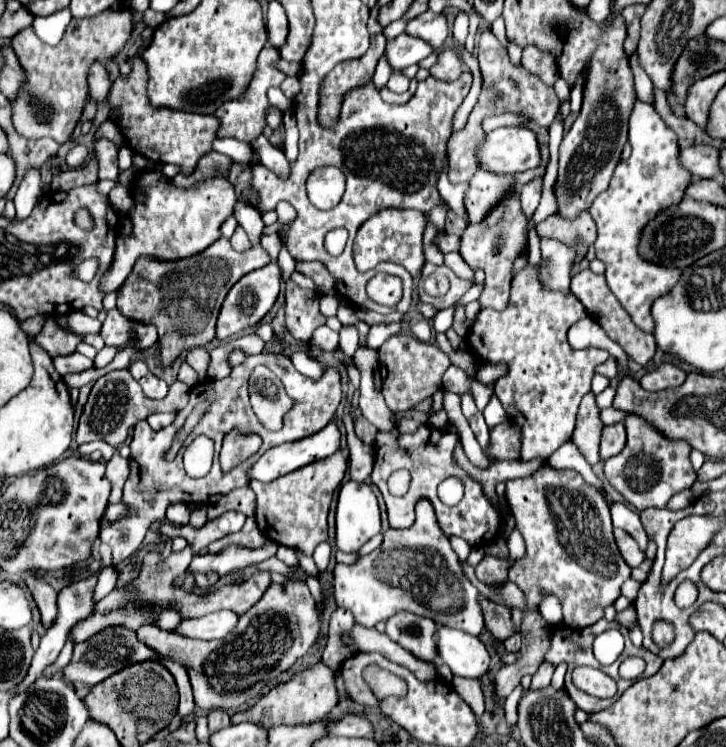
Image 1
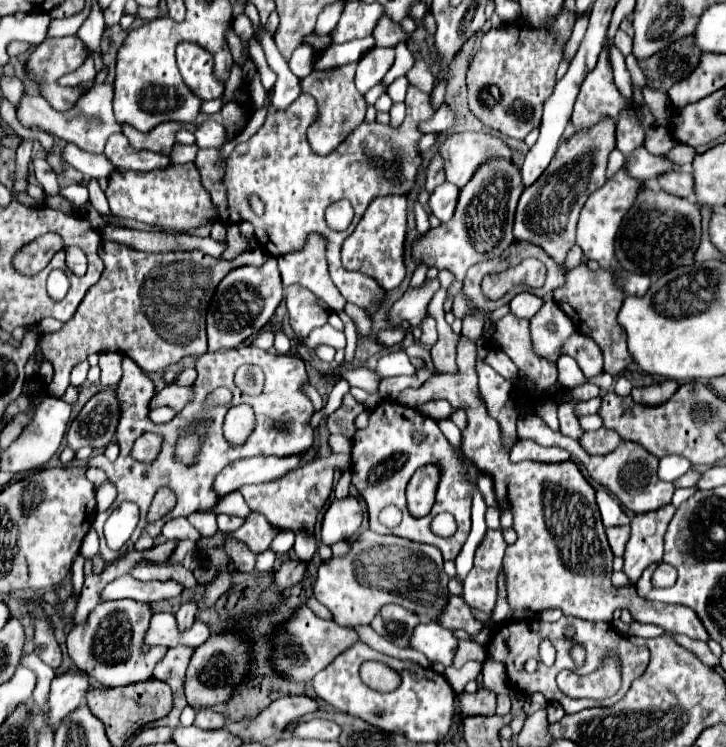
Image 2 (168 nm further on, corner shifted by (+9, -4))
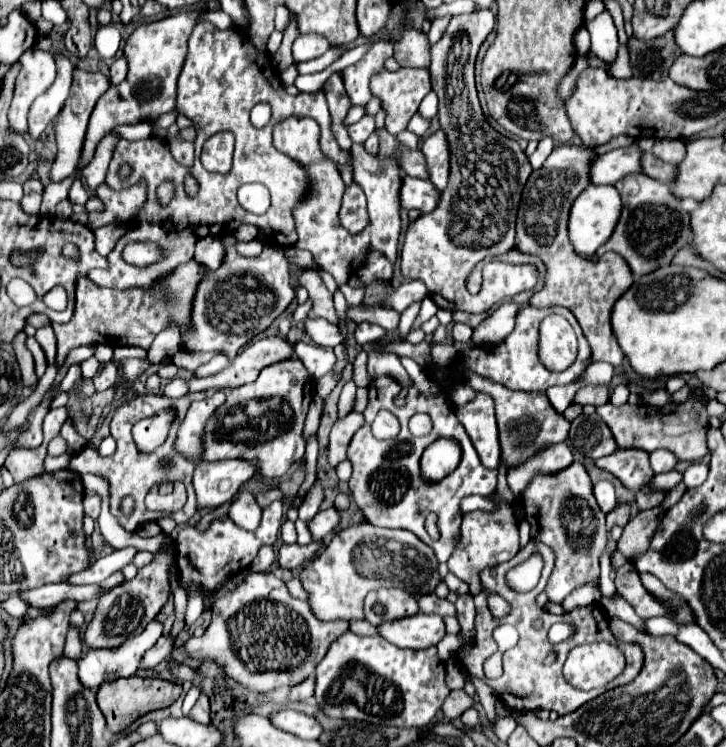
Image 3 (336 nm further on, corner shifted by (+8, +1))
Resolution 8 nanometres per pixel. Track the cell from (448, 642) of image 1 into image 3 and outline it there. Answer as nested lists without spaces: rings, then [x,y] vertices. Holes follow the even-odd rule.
[[[417,613],[379,625],[379,635],[397,647],[427,649],[437,645],[447,635],[447,631],[441,617]]]

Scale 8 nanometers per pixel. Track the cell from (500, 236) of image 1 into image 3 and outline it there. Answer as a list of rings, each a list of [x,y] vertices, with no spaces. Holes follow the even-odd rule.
[[[475,11],[465,13],[459,17],[453,17],[443,37],[431,45],[431,81],[433,91],[439,97],[439,121],[441,129],[445,131],[451,147],[451,177],[447,189],[441,193],[439,207],[431,213],[421,215],[417,221],[411,223],[411,227],[405,233],[403,249],[401,249],[401,273],[407,279],[421,279],[429,295],[435,293],[435,279],[447,279],[449,269],[459,269],[459,279],[477,265],[477,261],[495,255],[505,253],[515,247],[515,217],[517,207],[521,201],[521,191],[525,187],[527,177],[531,175],[531,165],[519,147],[517,141],[497,133],[481,113],[475,79],[473,79],[473,67],[475,57],[479,51],[479,45],[485,41],[485,37],[495,27],[495,15],[491,11]]]

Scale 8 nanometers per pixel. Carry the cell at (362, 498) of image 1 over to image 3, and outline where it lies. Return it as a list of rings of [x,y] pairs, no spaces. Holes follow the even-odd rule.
[[[329,507],[325,511],[319,511],[311,523],[307,523],[311,535],[315,541],[321,541],[325,535],[335,531],[335,527],[341,523],[341,515],[335,507]]]

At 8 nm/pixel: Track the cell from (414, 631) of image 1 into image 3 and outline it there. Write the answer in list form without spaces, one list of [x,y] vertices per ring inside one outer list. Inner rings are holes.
[[[377,589],[365,599],[365,619],[373,625],[419,613],[417,601],[401,589]]]

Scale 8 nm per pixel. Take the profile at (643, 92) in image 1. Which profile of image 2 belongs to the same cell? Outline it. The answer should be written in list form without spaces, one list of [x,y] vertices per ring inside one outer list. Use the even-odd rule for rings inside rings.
[[[618,30],[618,32],[616,32],[616,36],[614,36],[614,42],[616,42],[618,50],[620,50],[624,56],[628,56],[628,54],[632,52],[632,38],[630,38],[628,34],[624,34],[622,30]]]

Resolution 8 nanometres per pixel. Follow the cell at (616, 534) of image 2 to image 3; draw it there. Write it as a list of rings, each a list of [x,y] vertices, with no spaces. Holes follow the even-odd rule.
[[[619,505],[615,511],[611,511],[611,513],[607,515],[607,529],[611,531],[615,525],[625,527],[627,521],[629,521],[629,507],[627,507],[627,505]]]

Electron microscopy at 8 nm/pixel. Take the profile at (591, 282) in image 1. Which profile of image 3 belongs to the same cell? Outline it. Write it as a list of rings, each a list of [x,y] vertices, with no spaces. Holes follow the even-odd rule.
[[[561,145],[553,149],[541,169],[531,173],[519,205],[515,247],[523,253],[537,255],[547,265],[545,287],[543,291],[535,293],[529,303],[535,307],[567,307],[577,317],[583,335],[589,341],[593,361],[607,361],[613,367],[619,367],[625,355],[621,353],[617,337],[611,329],[611,311],[617,299],[633,283],[633,273],[617,253],[605,253],[597,261],[573,253],[573,245],[569,245],[567,233],[569,209],[577,195],[589,185],[589,161],[593,161],[593,157],[597,157],[597,153],[593,153],[591,147]]]

